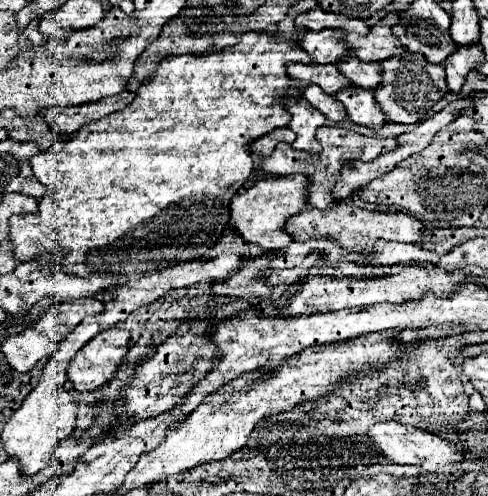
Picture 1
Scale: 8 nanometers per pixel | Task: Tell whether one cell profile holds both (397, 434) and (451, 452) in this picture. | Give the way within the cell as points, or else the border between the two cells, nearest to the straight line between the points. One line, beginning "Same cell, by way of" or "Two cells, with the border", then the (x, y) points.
Same cell, by way of (415, 448)

